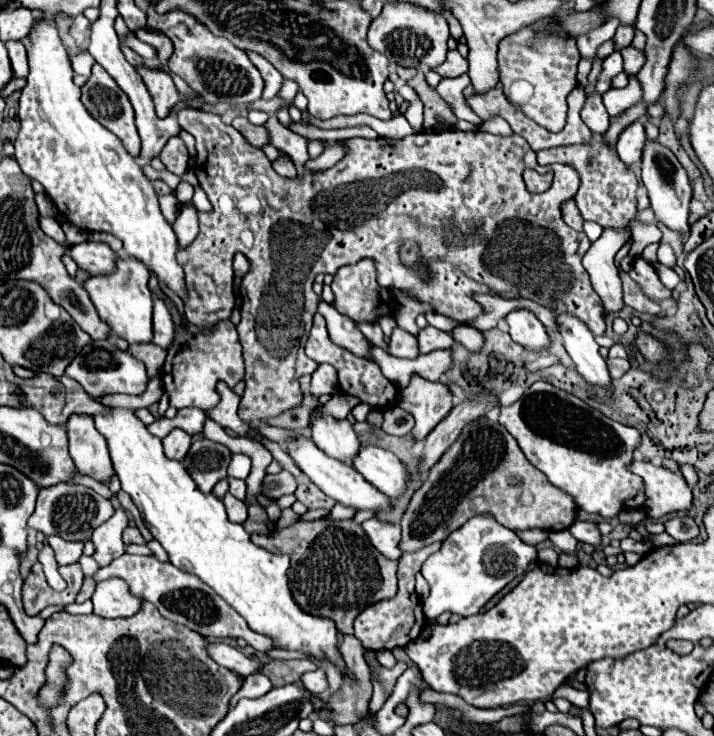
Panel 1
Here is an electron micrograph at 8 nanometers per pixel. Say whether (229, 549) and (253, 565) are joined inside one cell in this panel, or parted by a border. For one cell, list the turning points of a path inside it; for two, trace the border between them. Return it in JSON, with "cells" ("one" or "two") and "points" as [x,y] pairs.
{"cells":"one","points":[[241,559]]}

